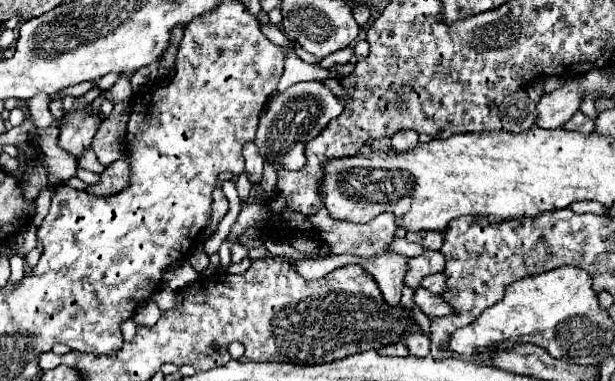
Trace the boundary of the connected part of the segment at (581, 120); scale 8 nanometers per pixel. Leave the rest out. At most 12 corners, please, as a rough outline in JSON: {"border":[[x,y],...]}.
{"border":[[581,111],[563,129],[591,133],[595,117],[585,117]]}

